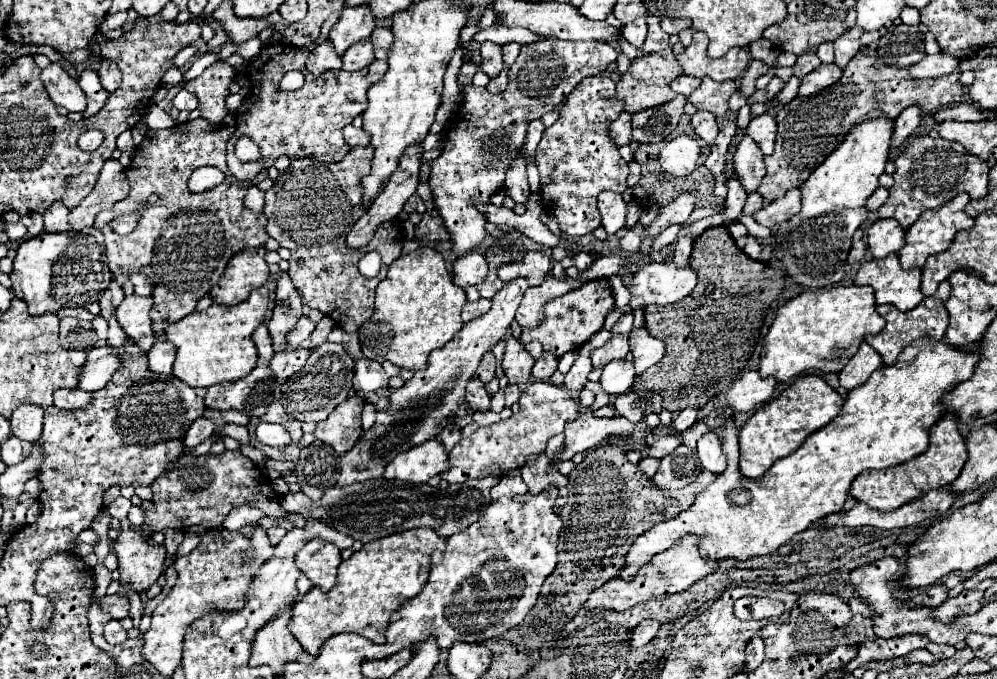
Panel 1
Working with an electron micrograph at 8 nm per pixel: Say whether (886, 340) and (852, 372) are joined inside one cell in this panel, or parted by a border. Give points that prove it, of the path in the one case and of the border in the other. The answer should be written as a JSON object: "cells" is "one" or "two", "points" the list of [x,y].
{"cells":"two","points":[[865,341],[872,348],[874,348],[874,350],[876,350],[878,354],[880,354],[883,360],[883,364]]}

